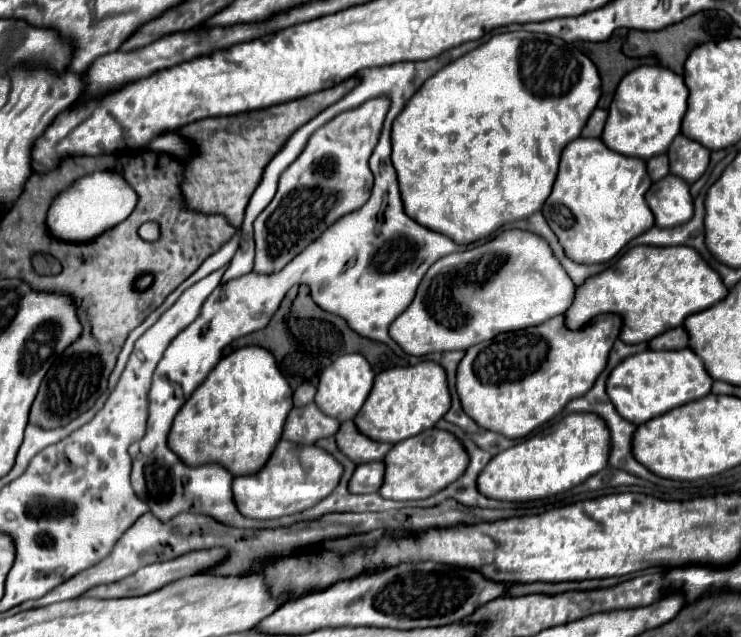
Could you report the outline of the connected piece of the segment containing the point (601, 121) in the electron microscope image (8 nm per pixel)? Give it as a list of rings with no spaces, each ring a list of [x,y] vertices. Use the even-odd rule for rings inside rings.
[[[597,108],[597,110],[591,114],[591,118],[587,120],[587,124],[585,124],[585,128],[583,128],[581,136],[595,136],[595,138],[599,138],[599,136],[601,136],[601,132],[603,132],[603,128],[605,128],[607,116],[609,116],[609,112],[607,112],[607,110]]]

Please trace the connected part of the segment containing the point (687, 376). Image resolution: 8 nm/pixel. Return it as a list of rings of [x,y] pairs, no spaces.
[[[645,350],[625,358],[607,380],[607,394],[617,412],[633,422],[643,424],[655,416],[661,416],[677,406],[699,400],[711,392],[713,378],[705,370],[701,358],[691,350]]]

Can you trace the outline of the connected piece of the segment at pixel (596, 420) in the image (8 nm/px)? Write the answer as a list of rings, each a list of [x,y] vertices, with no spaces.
[[[567,414],[559,422],[545,426],[531,438],[515,444],[509,450],[499,452],[479,474],[477,488],[483,496],[493,500],[507,500],[507,502],[527,502],[527,500],[539,500],[549,498],[561,492],[567,492],[579,484],[583,484],[587,478],[595,476],[603,468],[607,468],[607,458],[611,454],[611,432],[607,430],[607,424],[597,414]]]

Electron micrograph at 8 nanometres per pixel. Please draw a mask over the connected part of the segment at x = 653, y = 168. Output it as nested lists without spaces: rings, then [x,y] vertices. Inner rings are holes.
[[[661,154],[661,156],[655,156],[655,158],[647,160],[647,172],[649,172],[653,182],[657,182],[659,178],[665,178],[669,174],[669,158],[667,158],[667,154]]]

